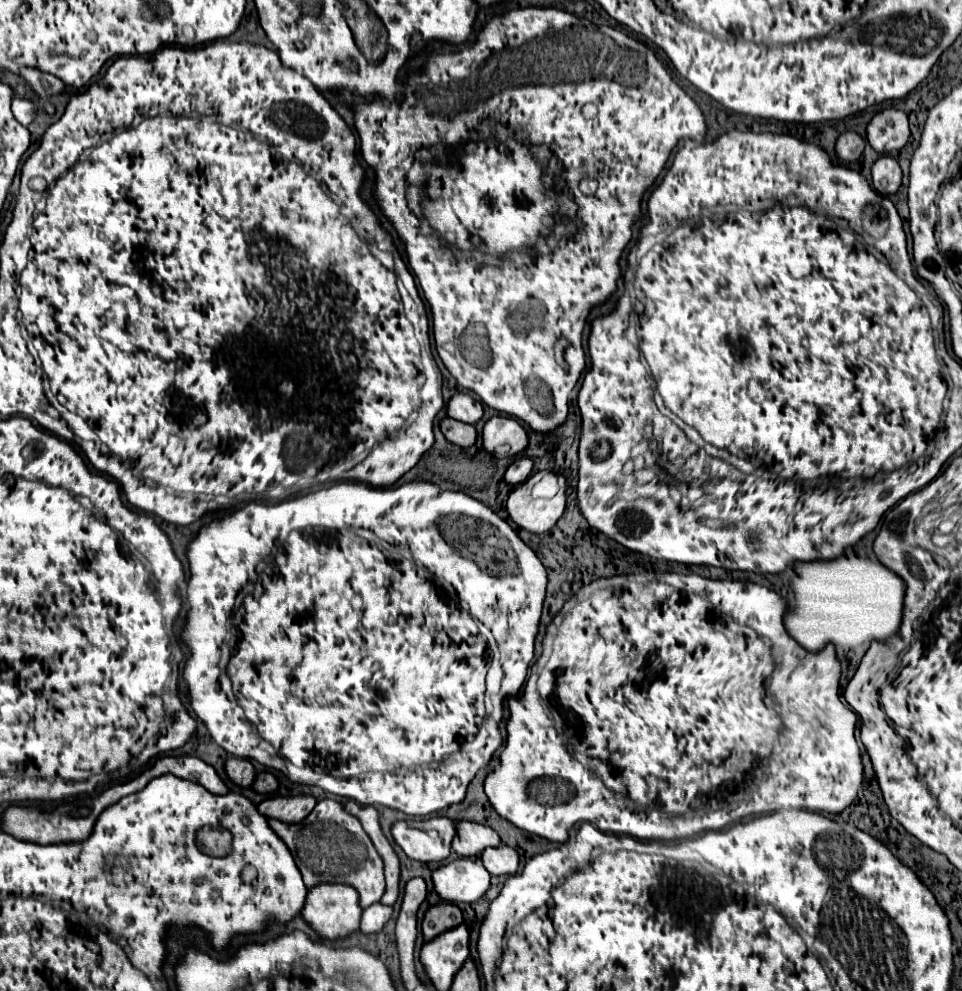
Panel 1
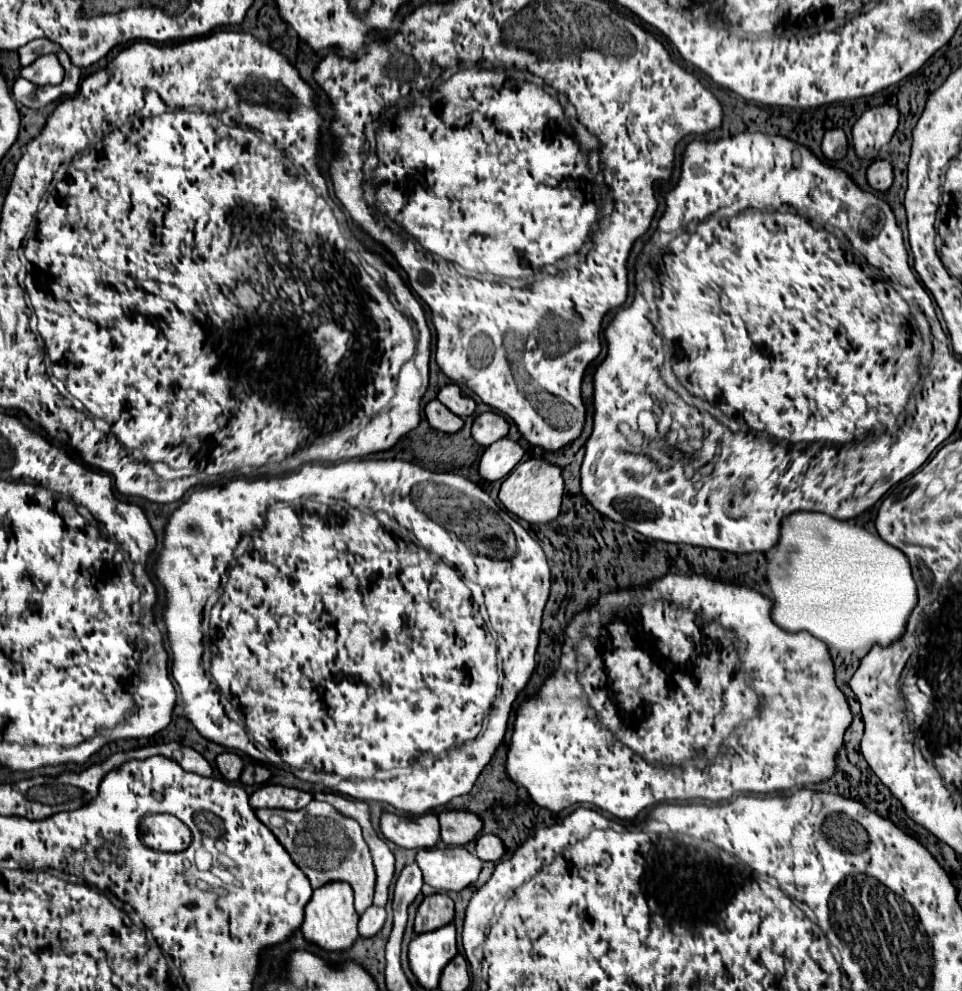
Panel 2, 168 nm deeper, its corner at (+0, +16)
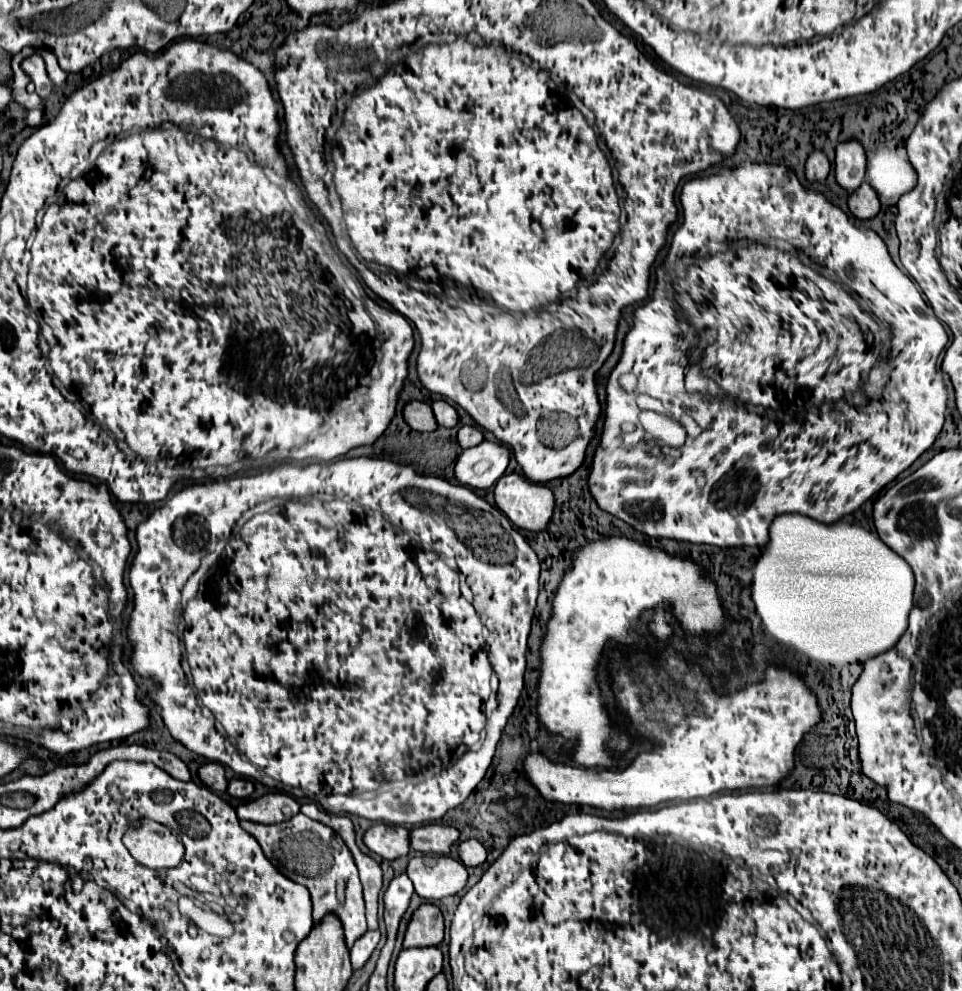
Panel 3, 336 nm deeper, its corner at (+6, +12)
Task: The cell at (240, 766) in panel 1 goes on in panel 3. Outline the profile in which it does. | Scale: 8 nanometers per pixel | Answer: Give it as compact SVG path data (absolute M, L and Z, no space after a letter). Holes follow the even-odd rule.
M206 762L198 768L198 778L216 794L222 794L226 792L228 788L228 780L226 780L226 774L224 774L224 768L222 764L214 764L214 762Z

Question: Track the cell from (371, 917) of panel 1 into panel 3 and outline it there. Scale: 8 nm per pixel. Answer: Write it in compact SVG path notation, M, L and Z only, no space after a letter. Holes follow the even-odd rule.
M366 932L366 936L362 936L362 940L358 940L358 944L354 944L354 948L350 950L350 962L352 962L352 970L360 970L368 958L372 956L374 948L380 942L380 932Z

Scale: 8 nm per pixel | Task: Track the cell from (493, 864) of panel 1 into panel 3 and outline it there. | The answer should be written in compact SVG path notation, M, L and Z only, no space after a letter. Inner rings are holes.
M466 840L458 846L458 858L464 866L480 866L486 860L486 848L478 840Z

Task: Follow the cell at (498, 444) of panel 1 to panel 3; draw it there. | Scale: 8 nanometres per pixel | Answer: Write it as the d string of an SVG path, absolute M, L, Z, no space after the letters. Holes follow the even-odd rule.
M462 426L458 430L458 444L460 448L470 448L470 446L476 446L480 444L484 438L482 438L482 432L476 428L476 426Z

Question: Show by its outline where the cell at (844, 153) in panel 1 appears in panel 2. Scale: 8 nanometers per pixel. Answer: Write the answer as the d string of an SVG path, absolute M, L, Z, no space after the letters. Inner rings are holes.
M832 128L824 134L822 140L822 152L830 158L830 160L842 160L848 152L848 138L846 132L842 128Z

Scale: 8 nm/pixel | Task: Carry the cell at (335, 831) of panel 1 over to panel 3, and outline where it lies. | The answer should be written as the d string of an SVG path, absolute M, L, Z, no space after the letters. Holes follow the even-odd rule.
M296 814L294 818L276 826L246 824L246 822L240 822L240 826L258 840L264 856L286 878L304 884L310 890L314 904L314 924L320 924L324 916L334 914L342 922L346 948L352 948L354 942L366 932L366 916L358 868L354 868L354 860L344 840L324 824L318 824L316 820L310 820L308 816L302 814Z

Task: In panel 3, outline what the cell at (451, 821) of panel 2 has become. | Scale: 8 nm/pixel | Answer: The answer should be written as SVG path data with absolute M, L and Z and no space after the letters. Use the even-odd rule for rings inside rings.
M426 824L410 830L410 848L422 854L450 854L460 832L450 826Z

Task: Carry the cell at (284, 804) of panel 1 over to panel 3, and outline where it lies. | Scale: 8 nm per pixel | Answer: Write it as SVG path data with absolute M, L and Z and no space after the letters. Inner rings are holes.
M266 794L252 802L242 802L236 808L238 820L248 820L256 824L280 824L296 816L300 804L288 794Z

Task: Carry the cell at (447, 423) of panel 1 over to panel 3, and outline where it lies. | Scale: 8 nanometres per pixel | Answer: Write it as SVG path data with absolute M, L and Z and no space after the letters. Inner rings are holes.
M418 400L408 402L402 410L402 416L408 422L408 426L416 432L434 432L438 428L434 414L430 412L430 406L426 402L418 402Z

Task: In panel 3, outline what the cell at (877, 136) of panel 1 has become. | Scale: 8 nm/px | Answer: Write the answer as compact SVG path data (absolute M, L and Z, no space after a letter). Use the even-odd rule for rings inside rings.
M856 140L842 142L836 146L836 164L834 164L836 182L848 194L852 194L864 182L866 172L864 166L866 166L866 154Z

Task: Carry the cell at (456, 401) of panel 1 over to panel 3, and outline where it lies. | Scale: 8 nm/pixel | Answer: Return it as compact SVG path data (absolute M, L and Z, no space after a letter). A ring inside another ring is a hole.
M436 400L430 404L432 406L432 412L434 412L434 418L438 422L438 426L444 426L444 428L452 428L458 424L458 414L456 410L444 402L444 400Z

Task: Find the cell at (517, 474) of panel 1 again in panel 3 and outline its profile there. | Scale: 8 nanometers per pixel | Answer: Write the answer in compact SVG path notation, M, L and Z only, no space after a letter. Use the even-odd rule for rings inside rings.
M480 442L464 450L454 466L454 476L460 484L482 490L490 488L508 468L510 452L498 442Z

